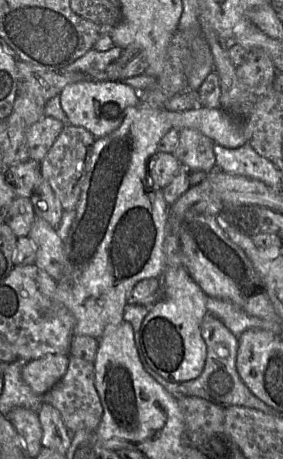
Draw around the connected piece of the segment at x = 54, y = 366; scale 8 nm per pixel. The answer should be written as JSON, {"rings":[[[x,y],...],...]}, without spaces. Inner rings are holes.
{"rings":[[[51,354],[32,360],[23,366],[22,379],[35,393],[43,395],[65,375],[69,364],[68,356]]]}

